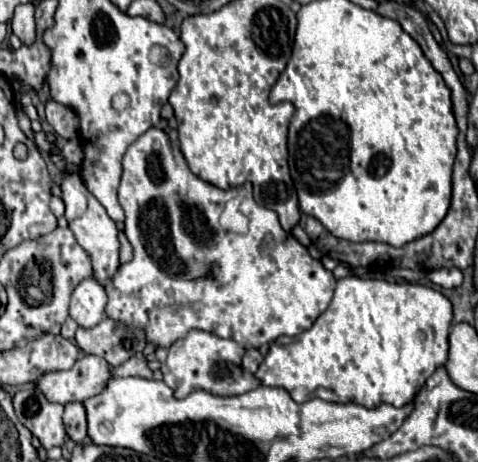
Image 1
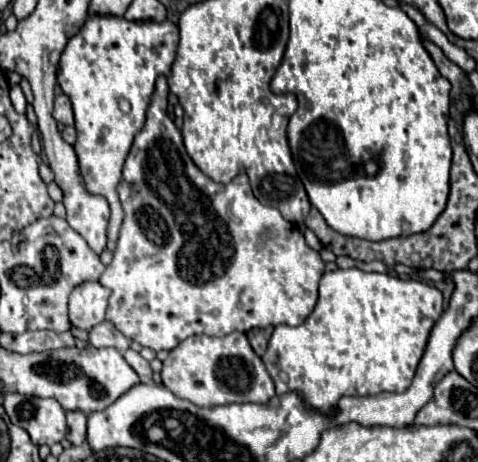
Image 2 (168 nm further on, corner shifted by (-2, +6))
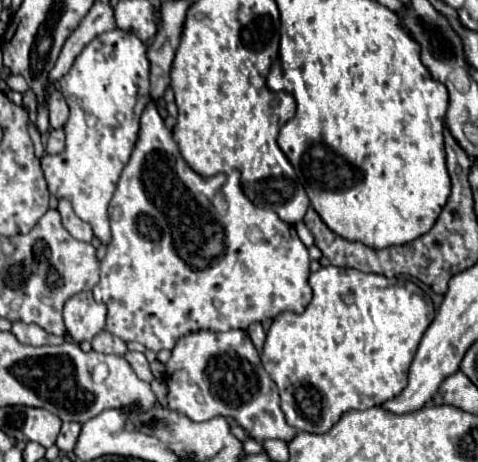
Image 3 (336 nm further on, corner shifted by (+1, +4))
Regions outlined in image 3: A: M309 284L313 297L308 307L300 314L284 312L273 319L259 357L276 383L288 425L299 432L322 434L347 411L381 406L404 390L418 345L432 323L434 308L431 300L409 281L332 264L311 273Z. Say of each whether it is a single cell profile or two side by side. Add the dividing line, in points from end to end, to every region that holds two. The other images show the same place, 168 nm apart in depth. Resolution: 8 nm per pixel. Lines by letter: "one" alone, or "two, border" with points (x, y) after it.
A: one

